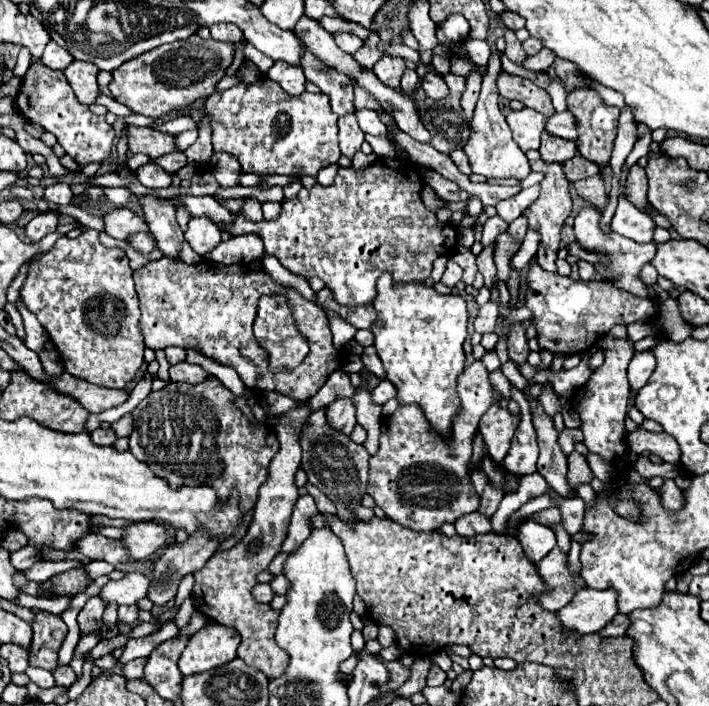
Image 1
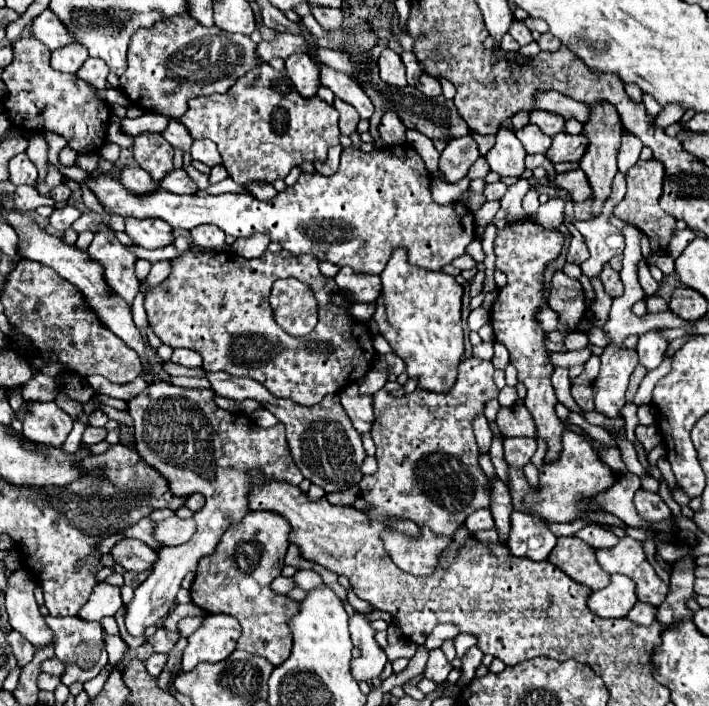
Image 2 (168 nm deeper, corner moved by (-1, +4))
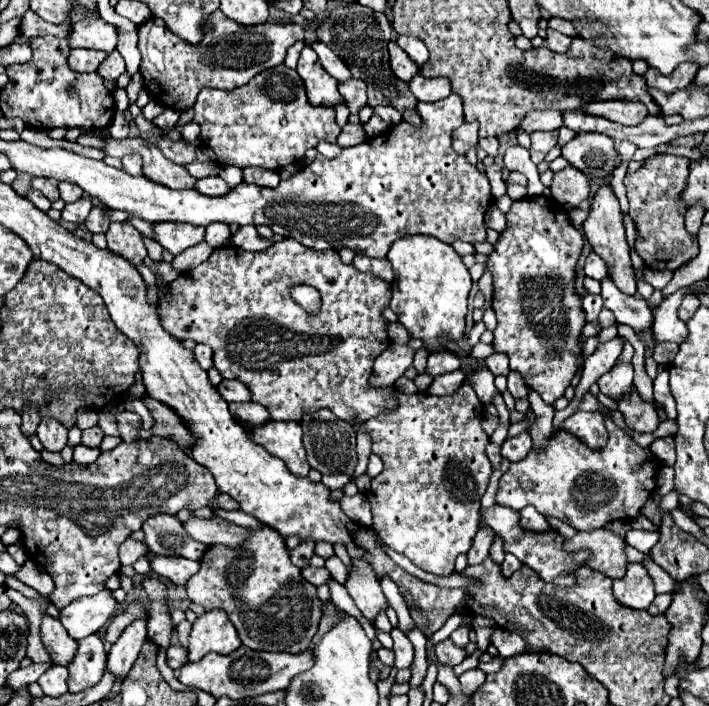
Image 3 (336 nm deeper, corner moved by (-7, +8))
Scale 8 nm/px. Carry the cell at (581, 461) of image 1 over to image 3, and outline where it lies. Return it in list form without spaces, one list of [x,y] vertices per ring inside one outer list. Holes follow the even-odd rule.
[[[604,408],[602,416],[608,430],[604,448],[592,450],[570,432],[554,432],[546,448],[532,450],[524,460],[510,464],[508,472],[500,478],[496,504],[512,510],[532,504],[540,514],[556,516],[576,530],[596,530],[614,520],[636,518],[656,488],[656,476],[662,464],[650,448],[638,446],[610,418],[608,408]]]

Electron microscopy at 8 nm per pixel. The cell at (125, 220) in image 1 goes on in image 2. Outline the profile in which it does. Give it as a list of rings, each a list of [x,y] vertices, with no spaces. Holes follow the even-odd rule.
[[[126,220],[124,230],[138,246],[154,250],[174,242],[172,228],[164,220]]]

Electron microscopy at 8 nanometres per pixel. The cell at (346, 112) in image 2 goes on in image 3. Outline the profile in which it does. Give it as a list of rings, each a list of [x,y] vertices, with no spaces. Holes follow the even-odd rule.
[[[350,78],[346,82],[340,82],[340,94],[346,98],[348,110],[352,114],[358,114],[358,110],[362,106],[366,106],[366,88],[364,88],[364,80],[356,80]]]

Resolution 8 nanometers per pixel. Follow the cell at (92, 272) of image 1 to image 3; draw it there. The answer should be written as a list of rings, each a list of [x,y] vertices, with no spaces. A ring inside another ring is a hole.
[[[112,222],[106,240],[114,254],[124,256],[132,264],[140,264],[148,256],[142,234],[128,222]]]

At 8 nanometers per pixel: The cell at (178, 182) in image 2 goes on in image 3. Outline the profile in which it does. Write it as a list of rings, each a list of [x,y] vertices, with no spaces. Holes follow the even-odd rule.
[[[208,176],[196,180],[196,190],[206,196],[224,196],[224,192],[228,192],[230,186],[220,176]]]

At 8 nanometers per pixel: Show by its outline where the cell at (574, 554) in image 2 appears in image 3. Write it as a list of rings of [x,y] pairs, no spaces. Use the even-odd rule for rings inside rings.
[[[598,528],[592,532],[576,532],[574,538],[564,542],[566,552],[578,552],[582,548],[592,550],[592,558],[588,566],[592,570],[604,572],[610,578],[622,578],[626,572],[626,552],[624,552],[626,540],[618,534],[614,534],[608,528]]]

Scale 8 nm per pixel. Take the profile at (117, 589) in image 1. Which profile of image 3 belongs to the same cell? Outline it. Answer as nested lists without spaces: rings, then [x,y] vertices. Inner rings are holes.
[[[102,590],[96,596],[86,596],[68,604],[60,610],[60,622],[74,640],[82,640],[96,634],[112,616],[118,602],[112,598],[110,590]]]

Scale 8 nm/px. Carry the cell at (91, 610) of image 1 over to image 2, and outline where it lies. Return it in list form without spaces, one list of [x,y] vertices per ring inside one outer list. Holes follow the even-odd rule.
[[[46,616],[44,620],[56,638],[56,658],[66,666],[66,674],[62,676],[62,682],[66,686],[70,686],[72,682],[92,680],[108,664],[108,654],[104,650],[104,632],[101,624],[80,620],[78,616],[66,616],[66,618]]]

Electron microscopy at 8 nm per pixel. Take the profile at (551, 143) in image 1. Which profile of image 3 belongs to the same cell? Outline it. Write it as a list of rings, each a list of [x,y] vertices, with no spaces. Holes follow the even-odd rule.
[[[578,134],[564,148],[562,156],[570,166],[584,172],[588,178],[604,180],[620,166],[620,154],[614,148],[614,140],[604,134]]]

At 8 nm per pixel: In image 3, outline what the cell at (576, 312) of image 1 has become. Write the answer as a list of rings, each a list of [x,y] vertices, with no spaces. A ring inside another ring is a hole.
[[[602,186],[598,190],[598,194],[592,200],[590,206],[590,216],[586,218],[586,222],[582,224],[584,234],[592,246],[592,250],[604,258],[606,268],[608,268],[608,276],[612,278],[612,282],[624,292],[624,294],[634,294],[636,292],[636,280],[634,280],[634,270],[632,270],[632,262],[630,262],[630,246],[624,234],[624,224],[622,224],[622,212],[620,212],[620,204],[616,200],[616,196],[612,194],[610,186]]]

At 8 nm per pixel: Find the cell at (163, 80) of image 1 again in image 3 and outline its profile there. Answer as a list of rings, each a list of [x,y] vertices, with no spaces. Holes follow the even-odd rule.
[[[220,10],[212,14],[206,24],[204,38],[224,38],[218,44],[188,44],[176,34],[172,34],[166,24],[152,18],[138,26],[138,46],[140,46],[140,74],[154,100],[162,106],[174,110],[188,110],[194,106],[196,96],[202,88],[232,90],[244,86],[256,74],[280,66],[286,58],[286,50],[304,38],[304,28],[300,24],[280,24],[266,22],[260,26],[242,26],[228,20]]]

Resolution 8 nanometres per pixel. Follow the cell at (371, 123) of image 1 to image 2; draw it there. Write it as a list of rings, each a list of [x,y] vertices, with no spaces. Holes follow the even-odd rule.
[[[328,66],[322,68],[322,76],[320,76],[322,84],[328,86],[340,100],[348,102],[350,106],[354,106],[360,114],[360,118],[364,120],[370,120],[372,114],[374,114],[374,104],[370,102],[370,98],[366,96],[366,92],[354,82],[350,80],[346,74],[342,72],[336,72]]]

